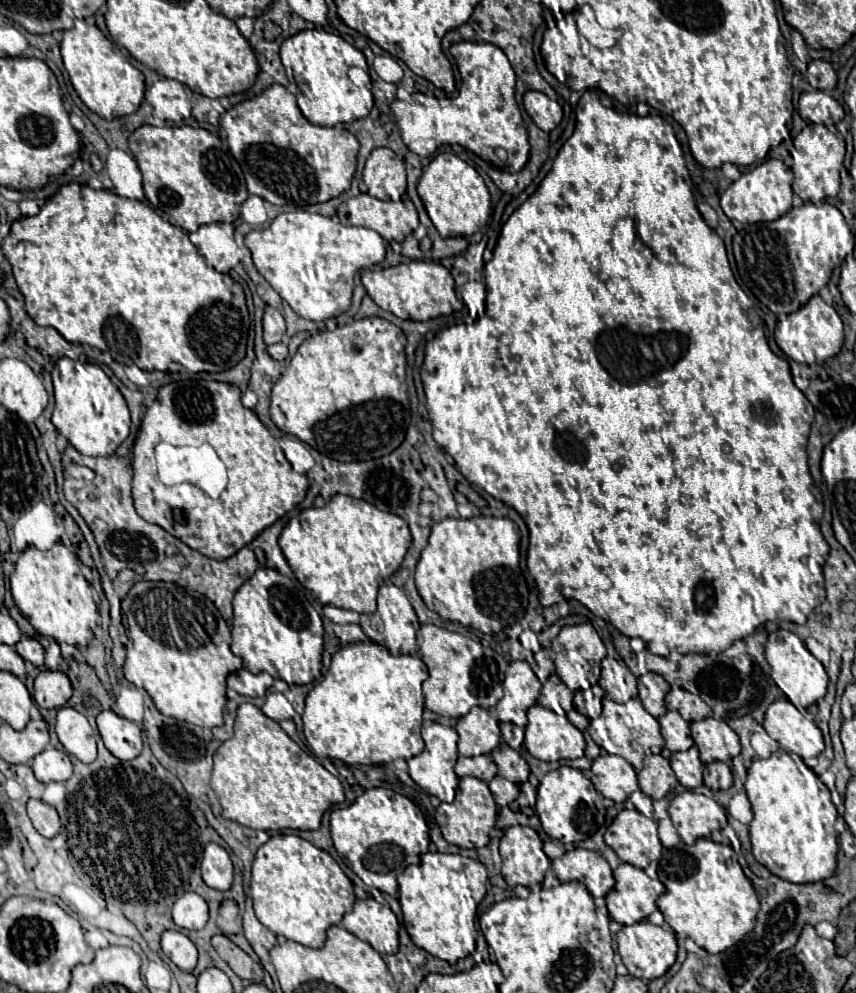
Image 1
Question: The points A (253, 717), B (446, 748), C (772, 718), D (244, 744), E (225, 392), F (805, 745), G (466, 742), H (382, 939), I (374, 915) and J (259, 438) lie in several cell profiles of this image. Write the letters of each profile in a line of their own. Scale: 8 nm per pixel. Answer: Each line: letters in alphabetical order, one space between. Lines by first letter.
A D
B
C F
E J
G
H I

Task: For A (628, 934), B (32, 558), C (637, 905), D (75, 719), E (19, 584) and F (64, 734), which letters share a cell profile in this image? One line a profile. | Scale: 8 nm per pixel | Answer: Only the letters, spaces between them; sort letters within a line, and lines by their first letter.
A
B E
C
D F

